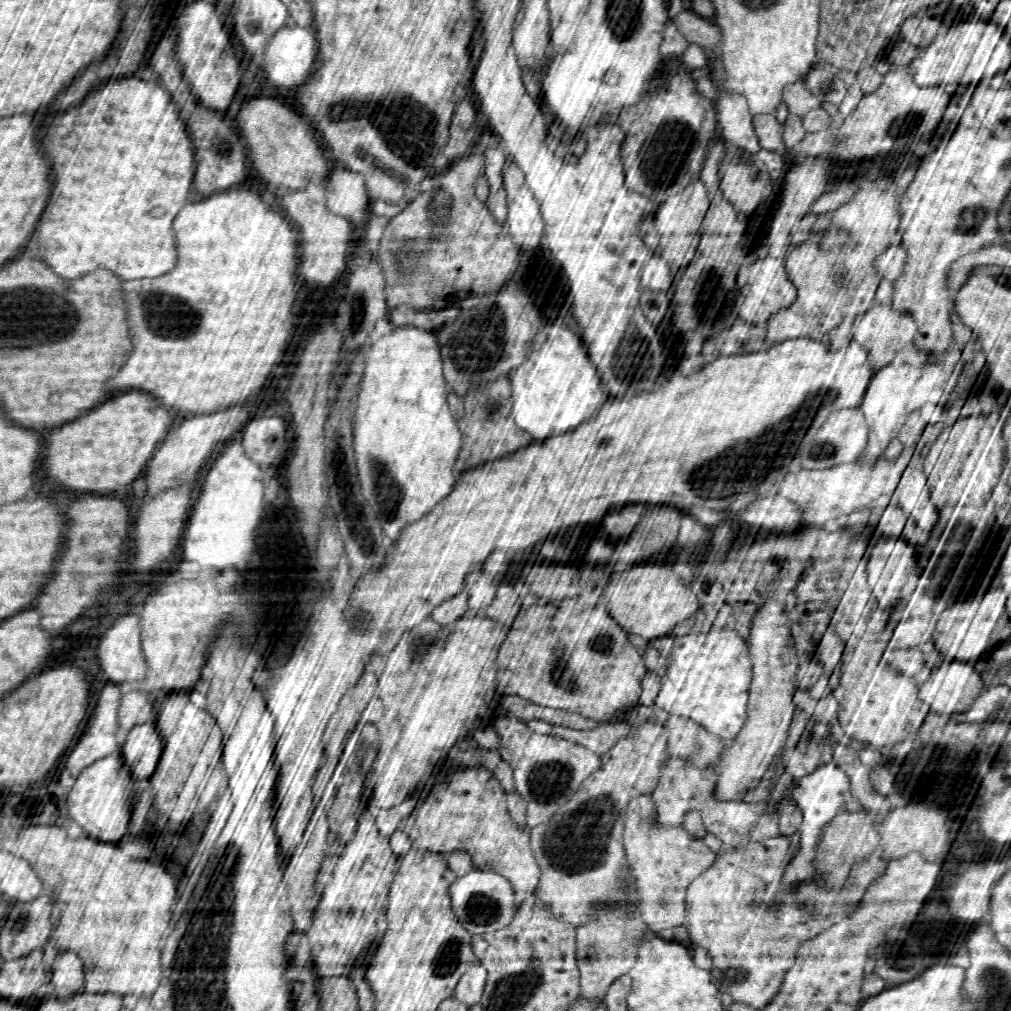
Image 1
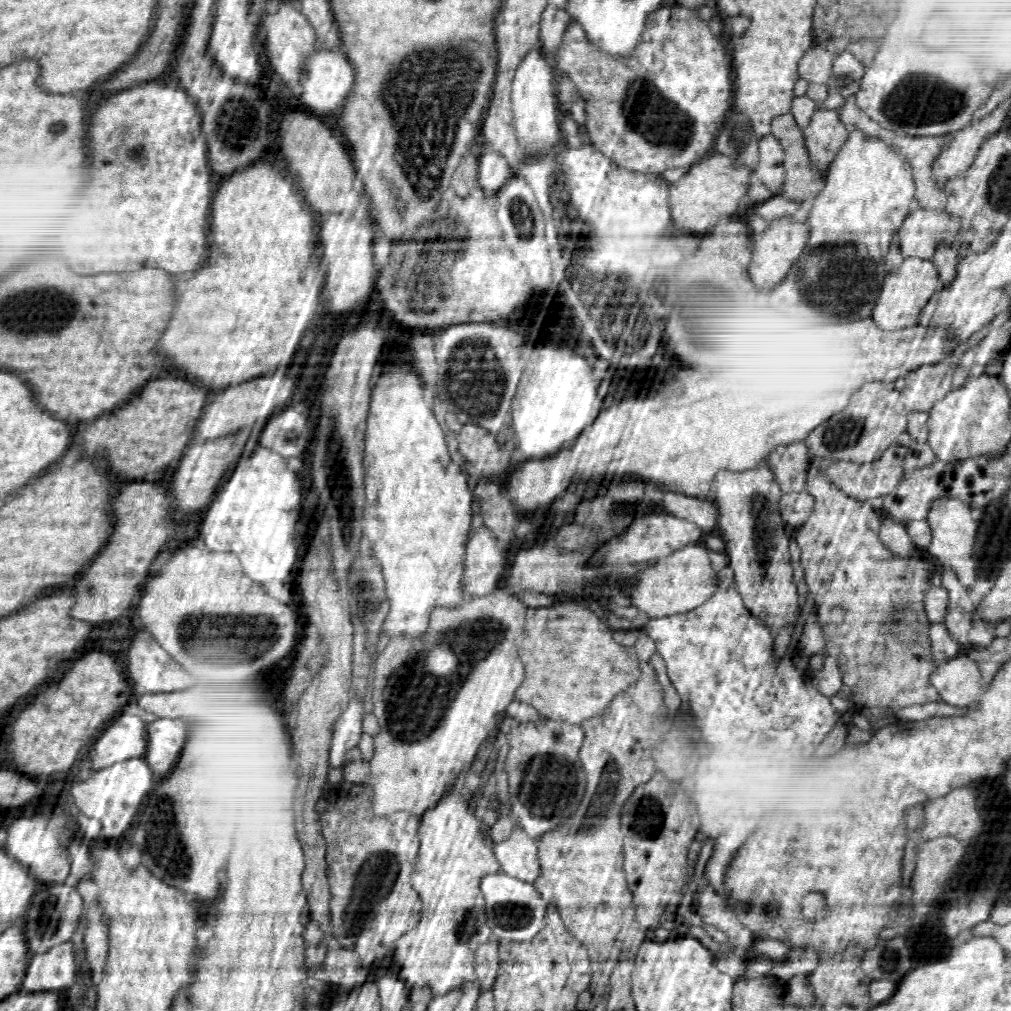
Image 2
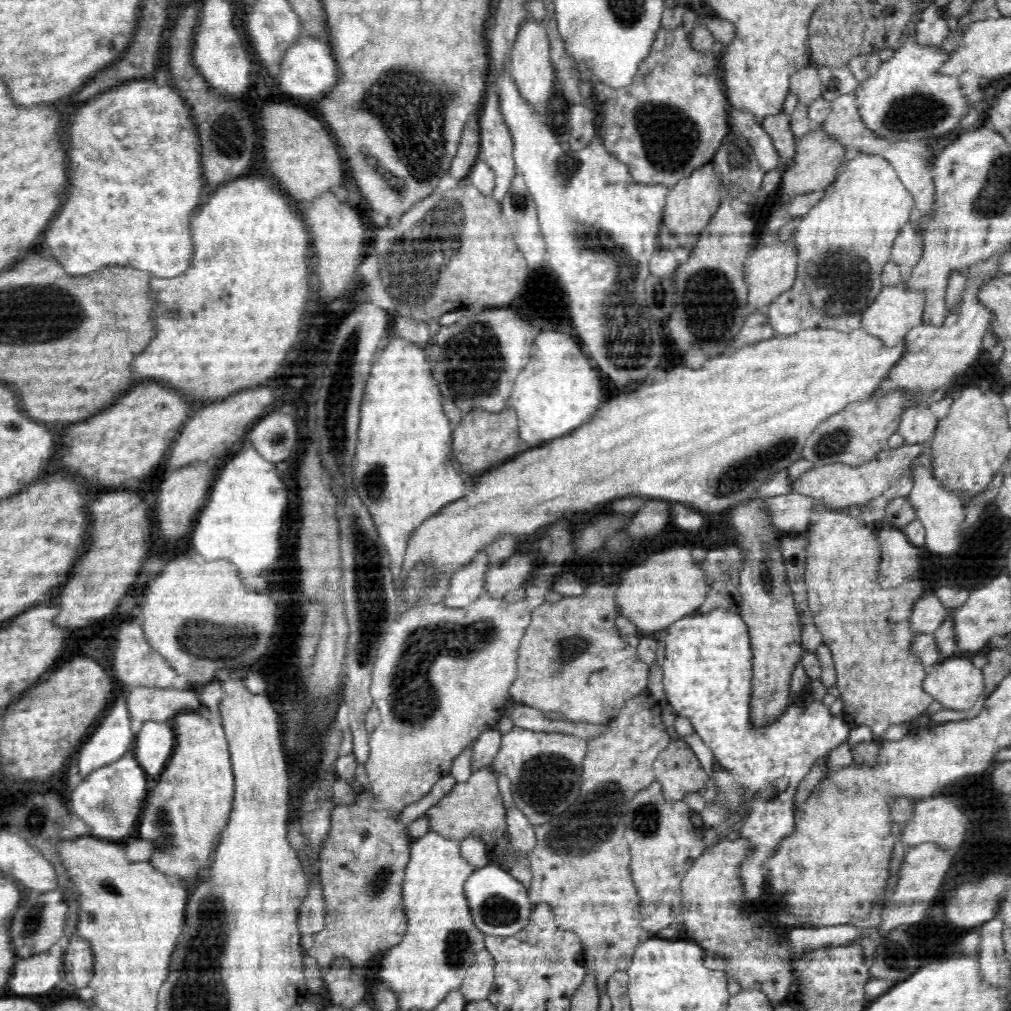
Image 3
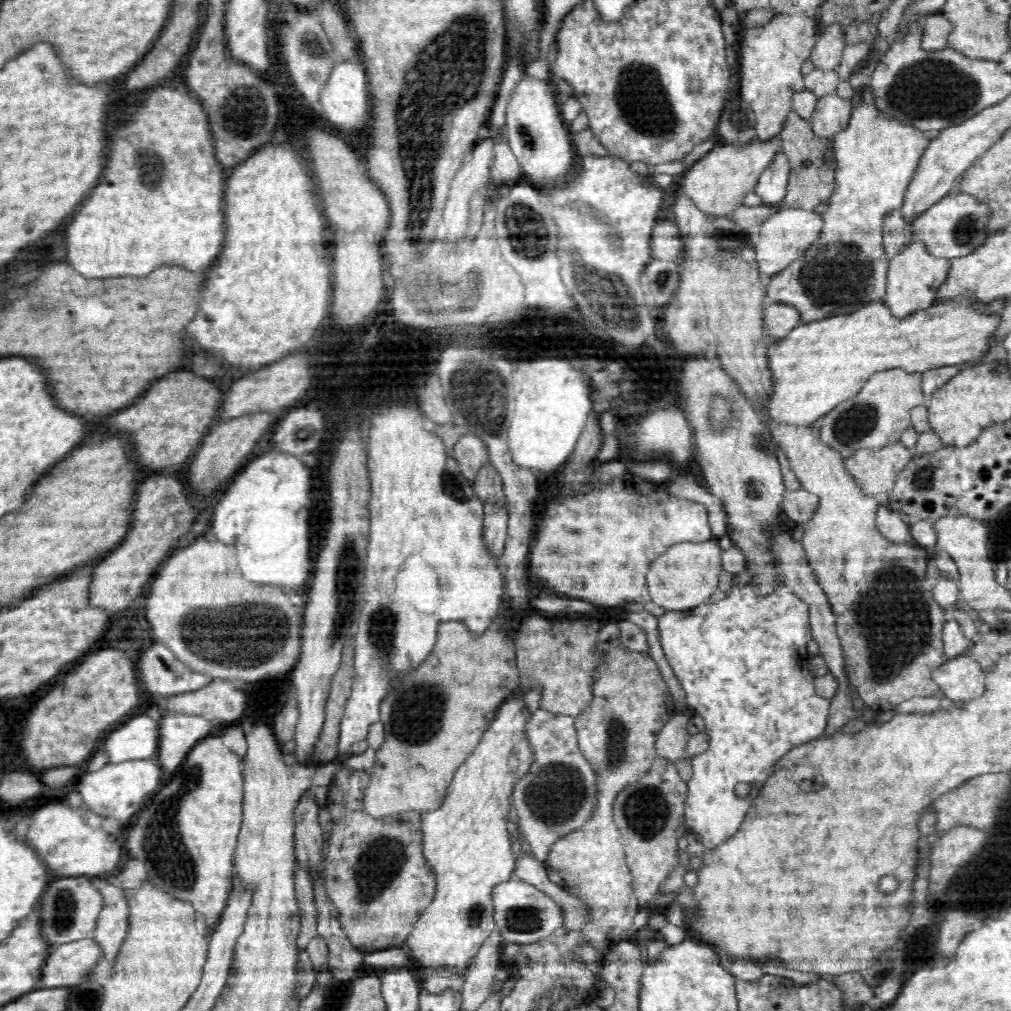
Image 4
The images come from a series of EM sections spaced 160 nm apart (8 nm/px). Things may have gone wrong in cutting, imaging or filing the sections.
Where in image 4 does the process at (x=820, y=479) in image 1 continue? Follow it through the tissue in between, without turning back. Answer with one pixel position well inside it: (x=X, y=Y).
(x=876, y=469)

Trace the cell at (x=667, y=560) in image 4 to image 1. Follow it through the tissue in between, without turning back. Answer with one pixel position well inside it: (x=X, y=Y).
(x=649, y=599)

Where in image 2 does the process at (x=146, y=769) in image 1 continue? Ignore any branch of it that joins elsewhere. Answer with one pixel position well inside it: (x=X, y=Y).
(x=167, y=737)

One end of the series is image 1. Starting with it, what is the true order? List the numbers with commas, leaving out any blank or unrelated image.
1, 3, 2, 4

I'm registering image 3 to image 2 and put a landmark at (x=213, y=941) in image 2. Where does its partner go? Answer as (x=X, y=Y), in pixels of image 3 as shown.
(x=213, y=941)

